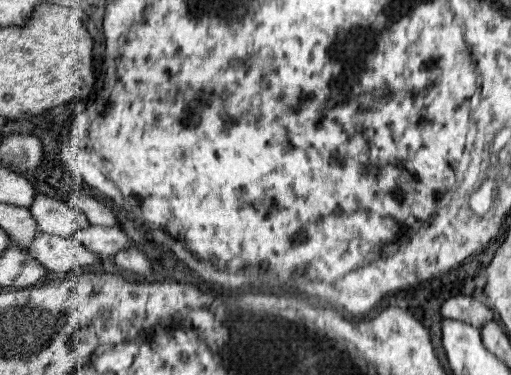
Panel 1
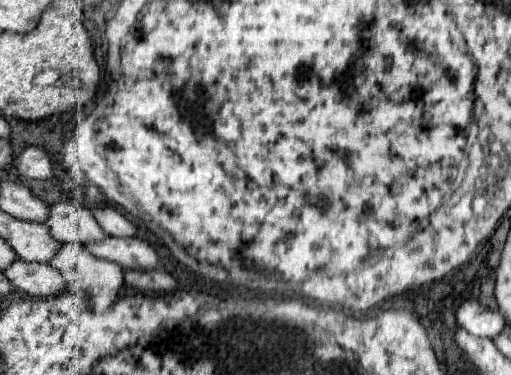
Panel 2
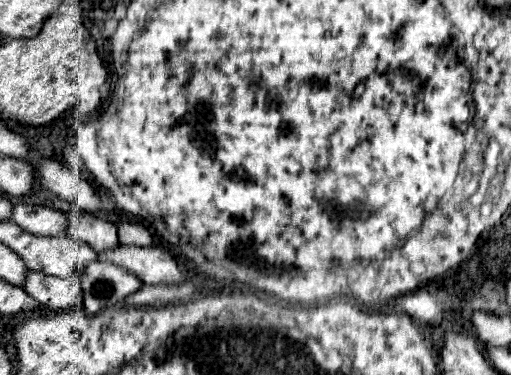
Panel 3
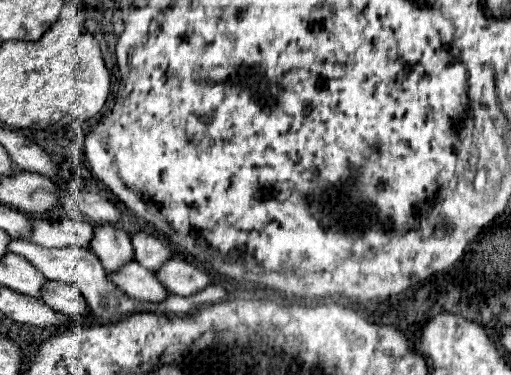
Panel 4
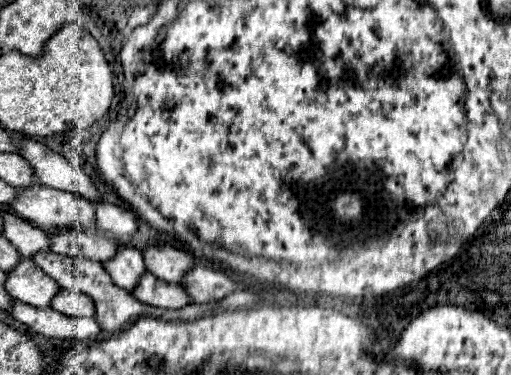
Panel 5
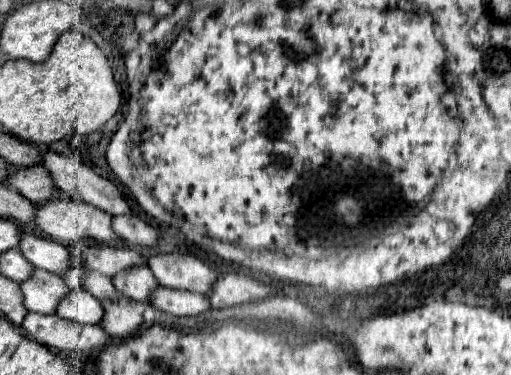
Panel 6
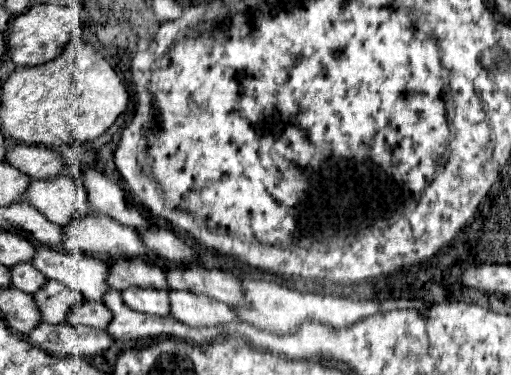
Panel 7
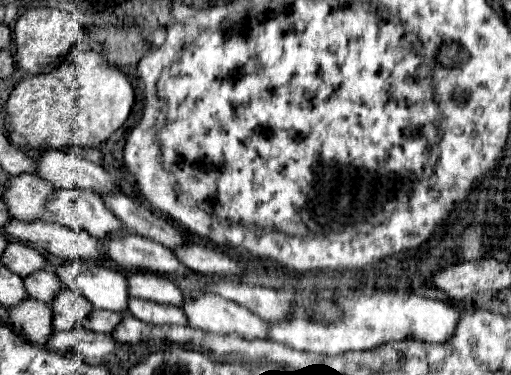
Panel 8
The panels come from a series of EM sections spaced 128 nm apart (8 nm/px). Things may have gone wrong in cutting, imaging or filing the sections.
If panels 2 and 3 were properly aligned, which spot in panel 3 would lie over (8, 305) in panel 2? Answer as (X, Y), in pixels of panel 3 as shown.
(8, 305)

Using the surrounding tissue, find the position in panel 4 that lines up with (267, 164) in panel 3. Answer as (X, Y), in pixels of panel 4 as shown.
(267, 164)

